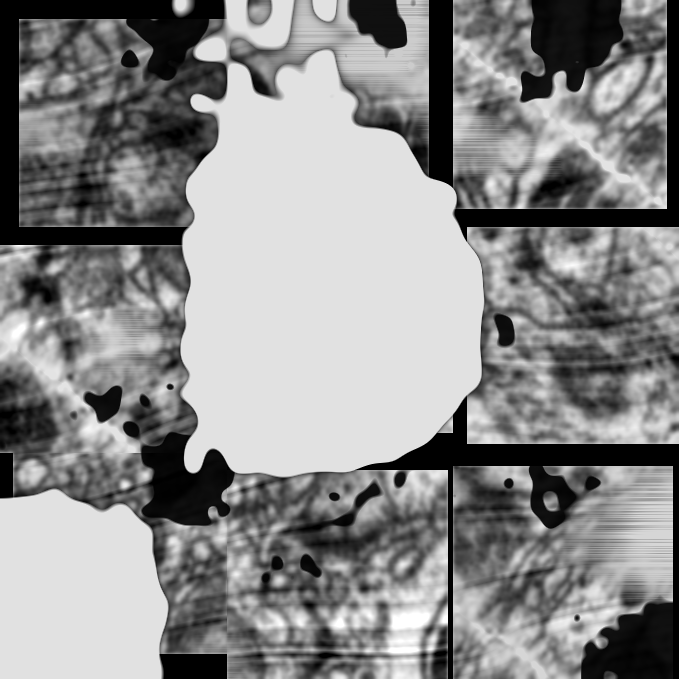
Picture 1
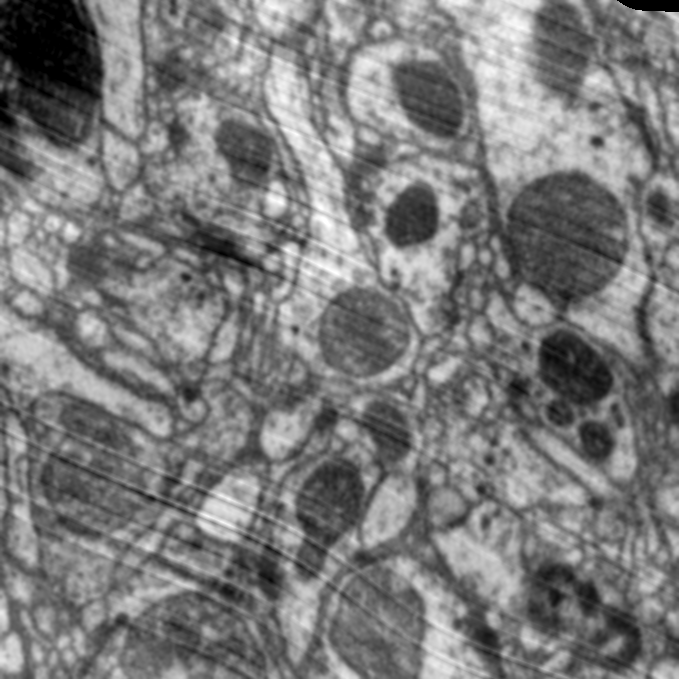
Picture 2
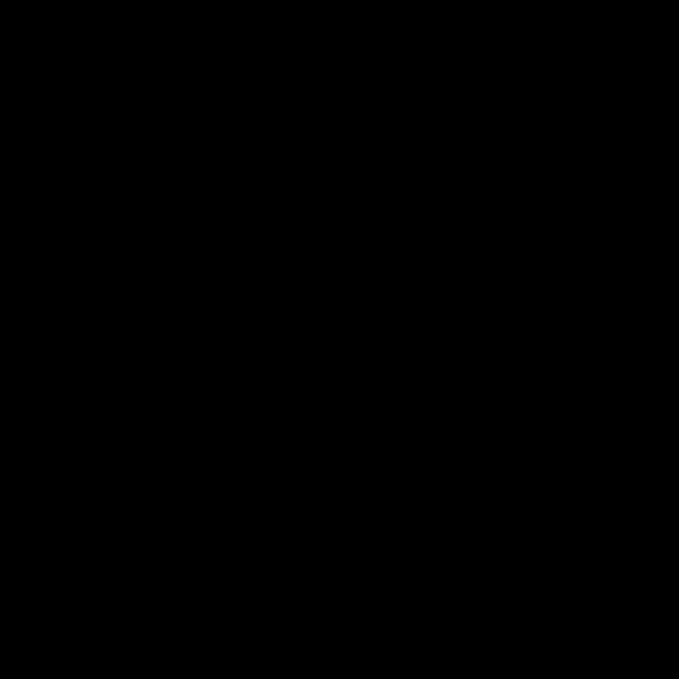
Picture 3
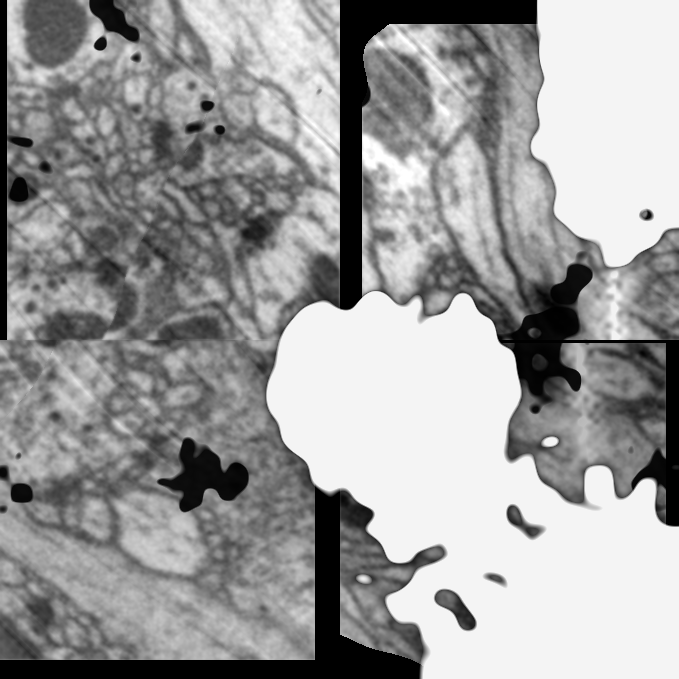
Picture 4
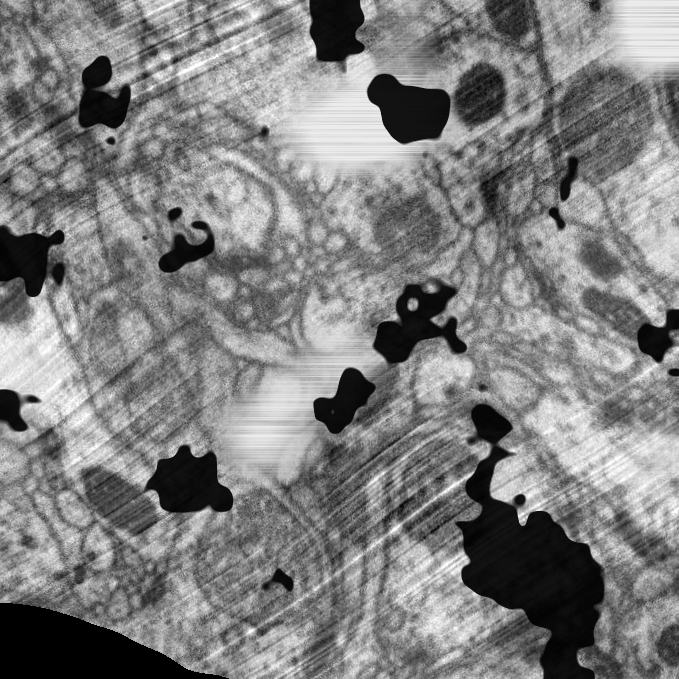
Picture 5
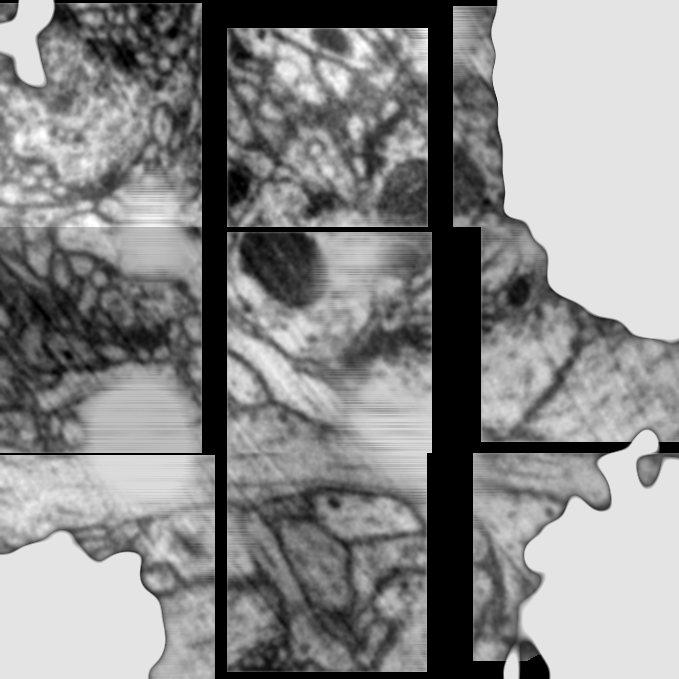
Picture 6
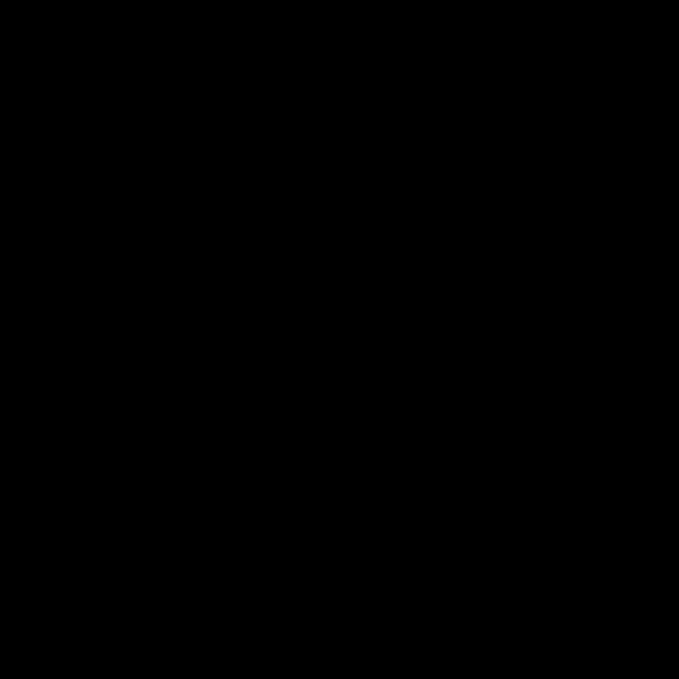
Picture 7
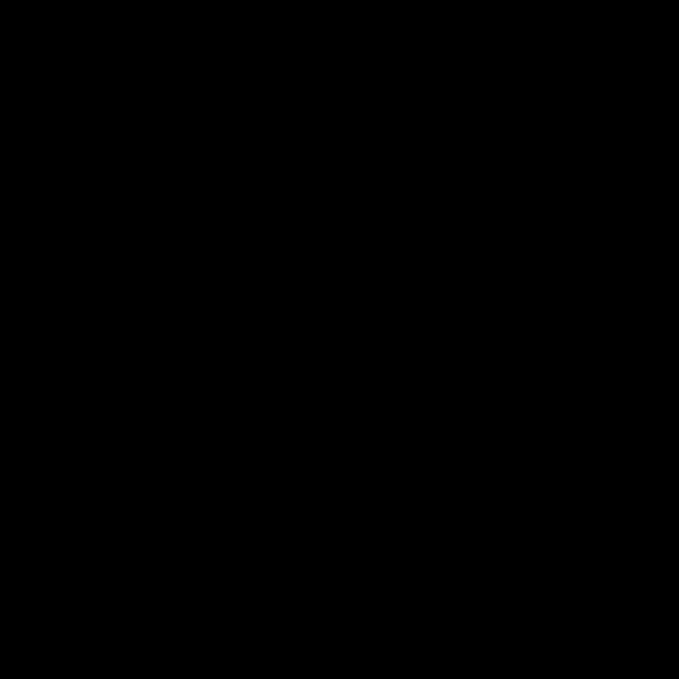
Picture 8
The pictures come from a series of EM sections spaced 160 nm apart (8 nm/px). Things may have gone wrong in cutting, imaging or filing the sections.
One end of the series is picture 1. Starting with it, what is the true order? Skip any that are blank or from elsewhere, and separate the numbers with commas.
1, 2, 5, 4, 6

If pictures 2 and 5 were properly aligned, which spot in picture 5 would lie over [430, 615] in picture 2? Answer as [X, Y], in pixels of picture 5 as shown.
[502, 481]

